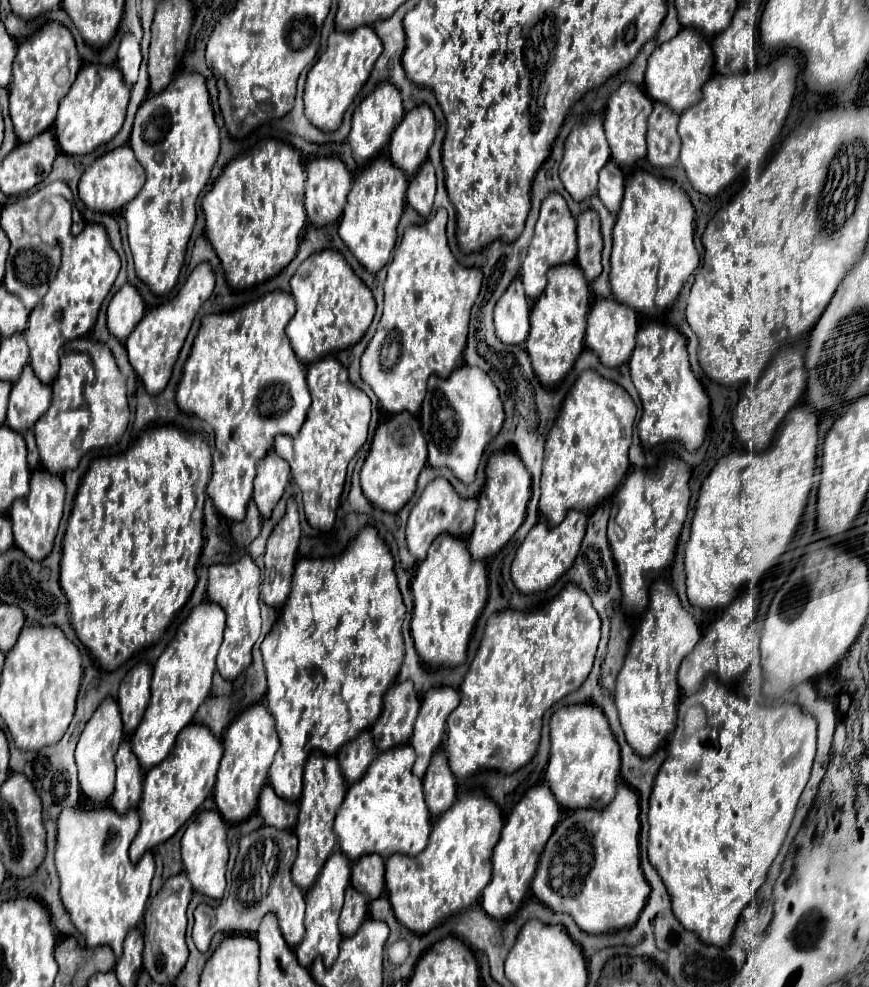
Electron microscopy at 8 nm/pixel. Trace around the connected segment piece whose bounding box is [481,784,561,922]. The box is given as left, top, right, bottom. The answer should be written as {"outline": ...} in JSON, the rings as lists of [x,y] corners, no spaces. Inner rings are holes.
{"outline":[[[541,784],[531,788],[517,804],[517,808],[513,808],[513,812],[509,814],[501,838],[493,850],[493,880],[485,886],[483,890],[483,908],[485,912],[499,920],[499,922],[507,922],[509,918],[513,918],[529,890],[529,884],[535,876],[537,870],[537,862],[539,856],[549,840],[549,836],[553,834],[557,822],[559,822],[559,804],[551,792],[549,786]]]}

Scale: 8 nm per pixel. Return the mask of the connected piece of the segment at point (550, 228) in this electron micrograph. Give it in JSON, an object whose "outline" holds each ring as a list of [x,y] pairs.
{"outline":[[[553,192],[541,204],[541,214],[539,214],[539,220],[537,220],[537,226],[535,226],[535,234],[533,234],[531,244],[529,244],[529,252],[523,260],[521,280],[523,280],[523,286],[525,286],[525,294],[531,300],[537,300],[541,296],[545,284],[547,284],[547,280],[545,280],[547,270],[553,268],[553,266],[559,266],[559,264],[569,264],[569,262],[575,260],[575,256],[577,256],[575,218],[569,212],[565,200],[557,192]]]}

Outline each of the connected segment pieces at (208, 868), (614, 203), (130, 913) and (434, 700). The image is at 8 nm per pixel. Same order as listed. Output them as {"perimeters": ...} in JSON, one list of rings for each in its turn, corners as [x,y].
{"perimeters":[[[[201,812],[189,822],[181,838],[181,856],[185,872],[193,884],[193,890],[213,900],[219,900],[225,892],[225,864],[229,858],[229,848],[227,848],[227,826],[217,812]]],[[[613,162],[605,164],[605,168],[601,170],[601,176],[599,176],[597,196],[601,198],[601,202],[607,206],[607,210],[611,214],[619,212],[621,198],[623,198],[623,186],[625,186],[623,184],[623,174],[617,168],[617,164],[613,164]]],[[[81,802],[77,808],[69,808],[69,812],[61,812],[57,822],[55,866],[59,870],[63,904],[69,910],[73,924],[85,936],[87,946],[91,948],[111,946],[117,958],[123,954],[123,940],[127,932],[143,924],[143,914],[145,914],[145,906],[151,890],[151,878],[155,874],[155,862],[151,852],[147,852],[137,864],[131,864],[129,860],[129,846],[137,830],[139,830],[137,810],[121,816],[113,812],[111,806],[93,806],[89,802]]],[[[449,686],[431,688],[425,692],[415,720],[415,732],[411,736],[411,746],[417,754],[413,772],[417,772],[419,778],[425,776],[431,756],[441,748],[445,736],[445,722],[459,702],[459,692]]]]}

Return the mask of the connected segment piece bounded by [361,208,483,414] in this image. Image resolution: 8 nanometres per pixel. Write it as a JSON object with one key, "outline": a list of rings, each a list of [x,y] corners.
{"outline":[[[439,208],[435,216],[423,226],[409,226],[405,230],[403,240],[393,252],[393,262],[389,264],[387,270],[383,318],[379,322],[375,336],[371,338],[369,346],[361,356],[361,378],[365,384],[371,386],[381,406],[389,414],[399,414],[403,410],[417,414],[425,398],[427,378],[431,374],[439,378],[449,378],[449,374],[457,368],[457,362],[461,360],[467,344],[469,312],[479,296],[483,274],[477,268],[461,266],[453,258],[445,238],[445,224],[447,224],[447,210]]]}

